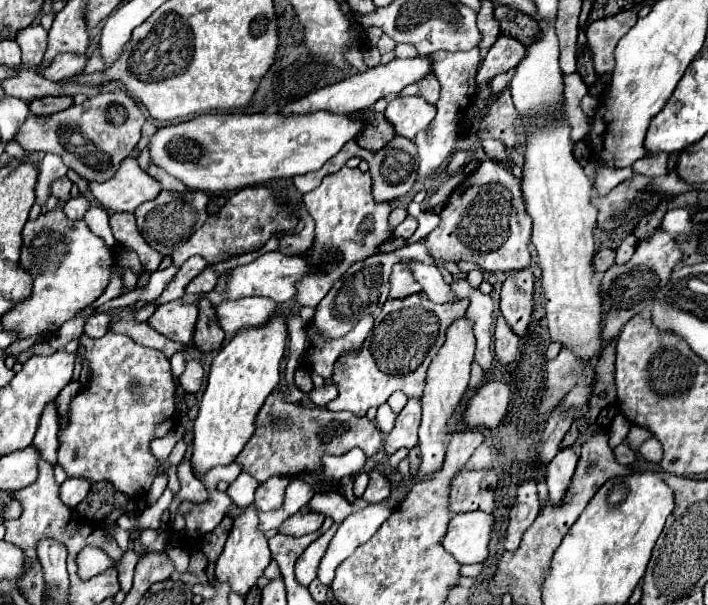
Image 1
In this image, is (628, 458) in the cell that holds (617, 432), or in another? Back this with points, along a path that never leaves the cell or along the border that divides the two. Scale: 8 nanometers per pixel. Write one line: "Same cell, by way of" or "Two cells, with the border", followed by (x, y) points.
Two cells, with the border (613, 451), (613, 449), (615, 449), (617, 445), (620, 445), (625, 441)

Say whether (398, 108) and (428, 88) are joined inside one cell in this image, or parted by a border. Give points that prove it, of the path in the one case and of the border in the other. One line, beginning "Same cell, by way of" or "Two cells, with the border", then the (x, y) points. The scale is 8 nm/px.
Two cells, with the border (399, 96), (419, 96), (423, 99), (426, 99), (431, 105), (435, 105)

